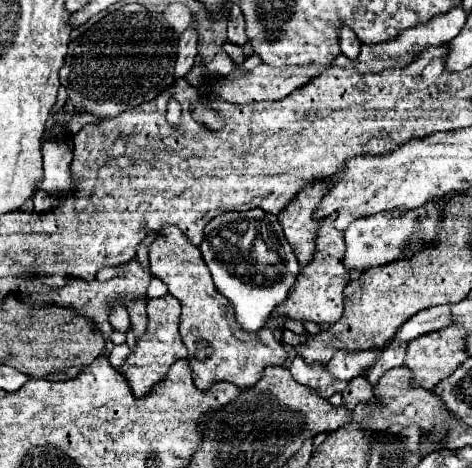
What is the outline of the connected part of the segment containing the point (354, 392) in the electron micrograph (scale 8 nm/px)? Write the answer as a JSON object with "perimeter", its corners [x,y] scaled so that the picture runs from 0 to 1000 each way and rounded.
{"perimeter":[[[756,806],[756,810],[748,810],[739,823],[735,823],[735,831],[727,835],[727,870],[731,874],[752,874],[752,865],[756,861],[778,861],[778,857],[786,857],[790,853],[790,831],[786,831],[786,823],[778,818],[778,810],[773,806]]]}

